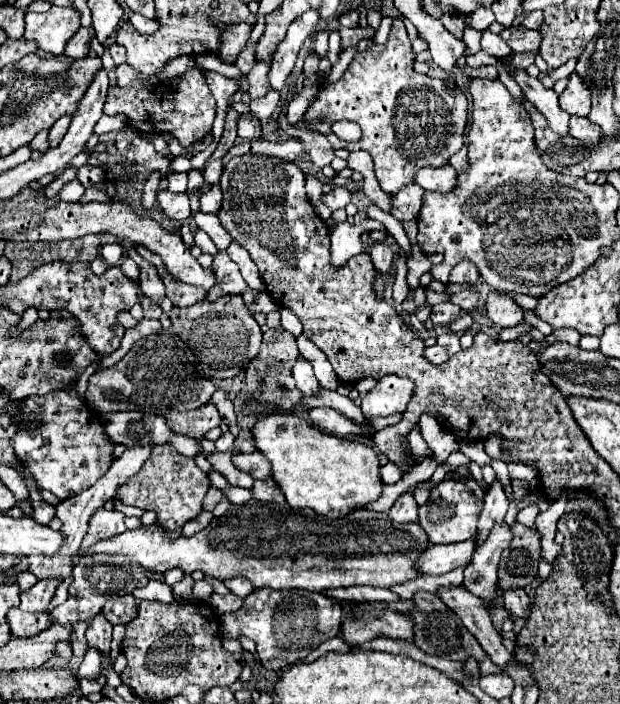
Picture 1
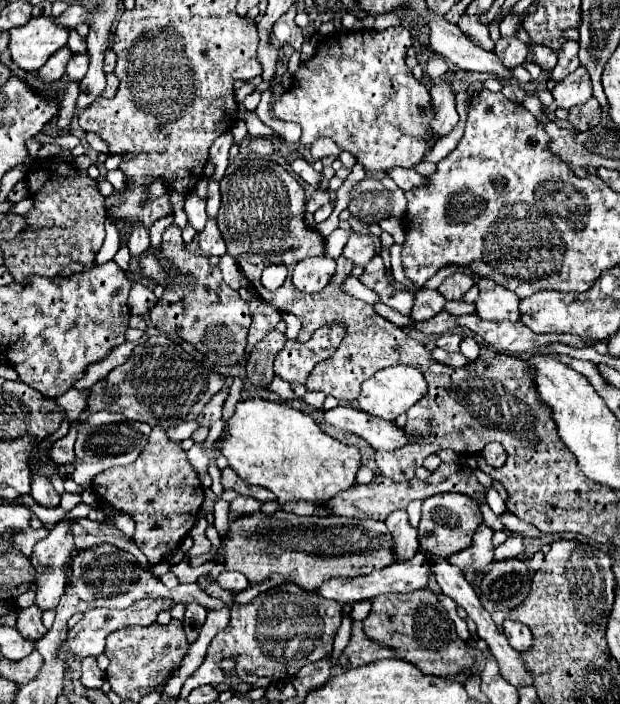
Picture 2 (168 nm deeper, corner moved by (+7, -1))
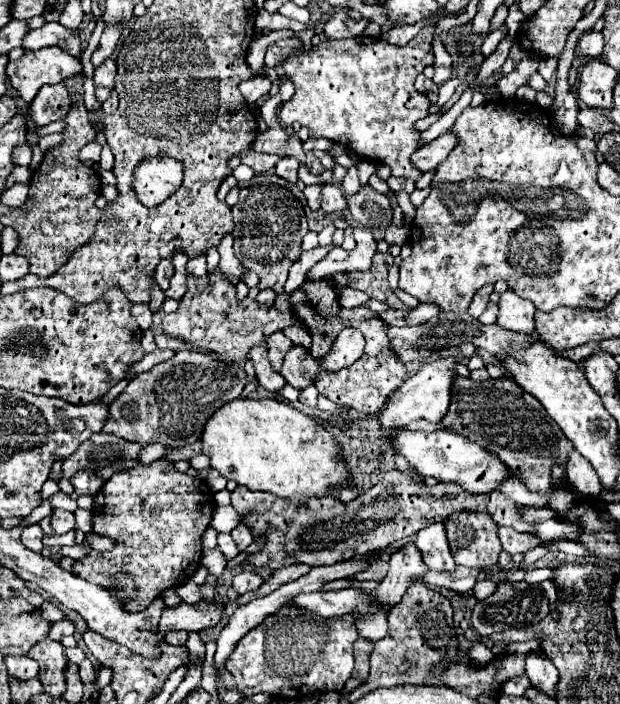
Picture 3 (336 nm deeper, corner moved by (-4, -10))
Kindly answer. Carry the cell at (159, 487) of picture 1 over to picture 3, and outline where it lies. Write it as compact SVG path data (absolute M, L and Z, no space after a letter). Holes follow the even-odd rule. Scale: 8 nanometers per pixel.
M156 459L150 465L138 465L128 471L118 471L112 475L102 489L98 491L98 499L94 497L94 533L106 535L116 539L116 547L110 553L88 553L92 555L94 561L76 561L74 563L74 575L92 581L102 587L110 587L110 577L118 571L122 573L132 573L134 583L138 587L138 595L124 605L126 611L140 611L146 609L160 593L168 587L178 587L192 579L196 569L200 567L200 557L202 557L202 533L212 521L212 513L216 509L214 497L210 487L200 479L200 477L190 477L188 473L182 473L174 467L174 461L168 459Z

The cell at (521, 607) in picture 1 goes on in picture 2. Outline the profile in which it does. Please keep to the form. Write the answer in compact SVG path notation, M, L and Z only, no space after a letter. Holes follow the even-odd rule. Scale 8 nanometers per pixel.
M505 620L503 624L503 634L507 636L509 644L517 650L517 652L529 652L533 646L533 636L531 630L521 624L521 622L513 622L513 620Z

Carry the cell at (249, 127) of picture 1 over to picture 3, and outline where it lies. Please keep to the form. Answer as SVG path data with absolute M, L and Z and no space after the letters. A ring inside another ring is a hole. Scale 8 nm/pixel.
M282 157L276 165L276 175L284 177L290 183L298 181L298 159L296 157Z

